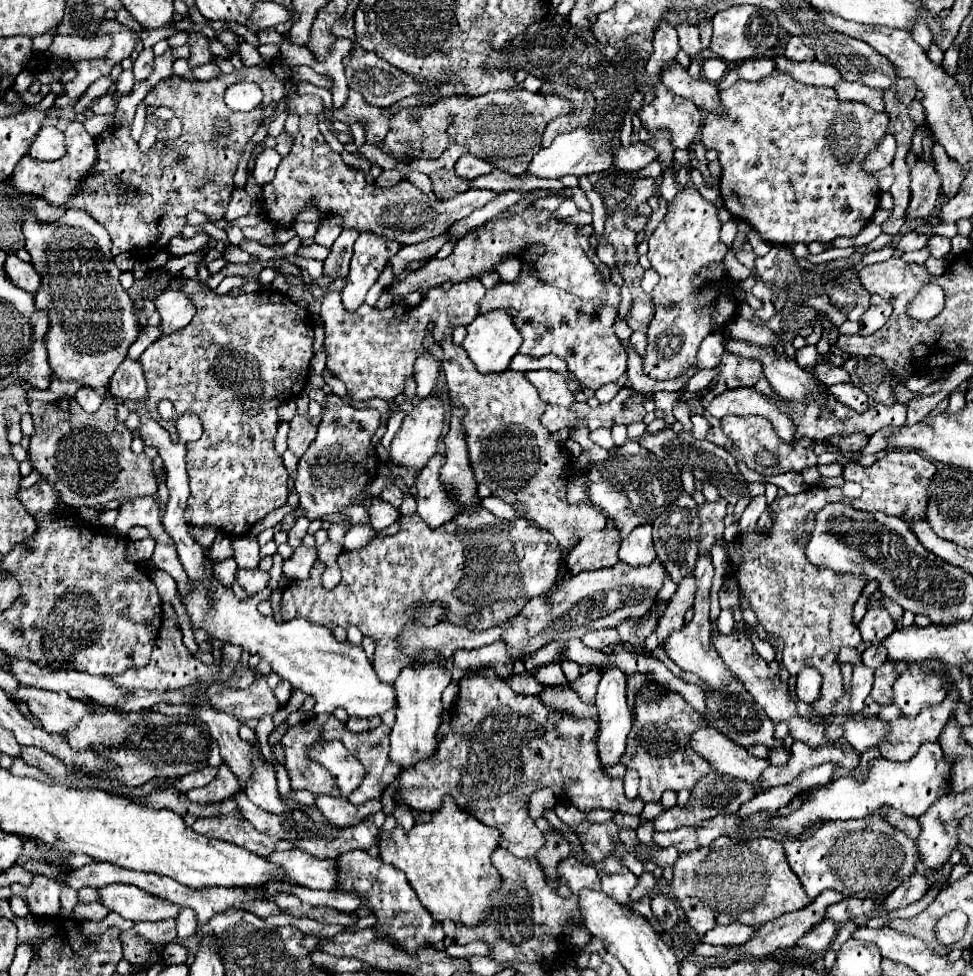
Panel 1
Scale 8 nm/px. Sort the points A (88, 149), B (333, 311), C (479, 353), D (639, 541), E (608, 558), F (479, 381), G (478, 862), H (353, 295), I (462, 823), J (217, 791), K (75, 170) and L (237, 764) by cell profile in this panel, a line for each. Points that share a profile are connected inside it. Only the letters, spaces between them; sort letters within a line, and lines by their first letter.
A K
B
C
D
E
F
G I
H
J
L

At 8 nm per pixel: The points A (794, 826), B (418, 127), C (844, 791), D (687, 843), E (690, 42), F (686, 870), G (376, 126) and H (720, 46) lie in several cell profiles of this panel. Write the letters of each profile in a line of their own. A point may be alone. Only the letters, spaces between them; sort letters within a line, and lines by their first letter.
A C
B
D
E
F
G
H

